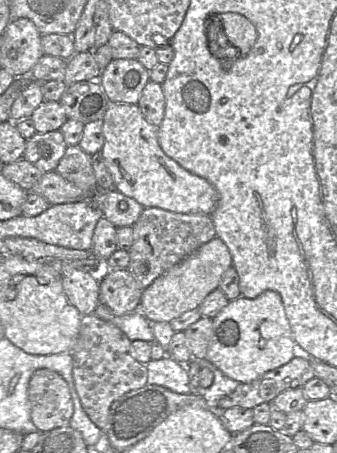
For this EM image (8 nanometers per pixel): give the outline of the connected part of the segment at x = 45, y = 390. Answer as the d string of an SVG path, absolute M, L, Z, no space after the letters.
M36 370L29 381L28 400L31 419L38 431L69 425L74 412L73 400L67 382L57 372Z

